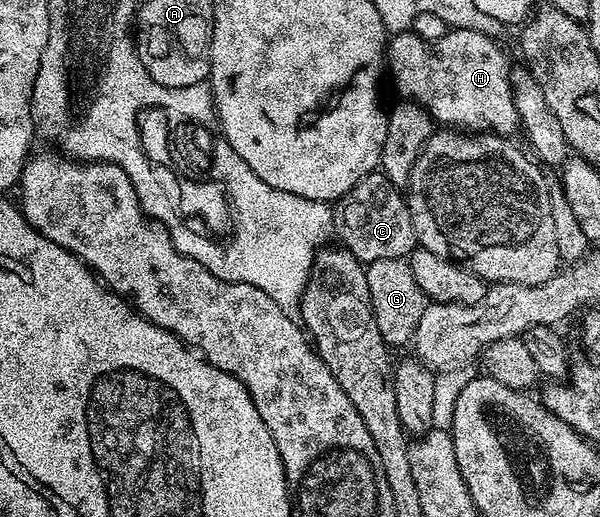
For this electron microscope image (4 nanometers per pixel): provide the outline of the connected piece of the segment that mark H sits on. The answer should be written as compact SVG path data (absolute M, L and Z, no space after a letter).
M456 27L448 30L447 34L441 36L437 41L430 43L425 41L421 37L417 37L414 31L408 29L392 34L389 42L385 47L385 67L389 72L389 79L395 82L395 87L400 91L404 100L410 101L415 104L416 107L423 108L428 115L431 116L432 120L439 125L455 125L451 123L464 123L464 128L470 129L475 133L494 133L504 137L514 136L514 131L518 132L521 127L520 116L515 108L515 93L513 90L513 80L511 77L511 69L513 66L512 60L507 60L507 55L498 47L496 40L492 36L485 34L483 31L474 31L473 29L461 29Z

